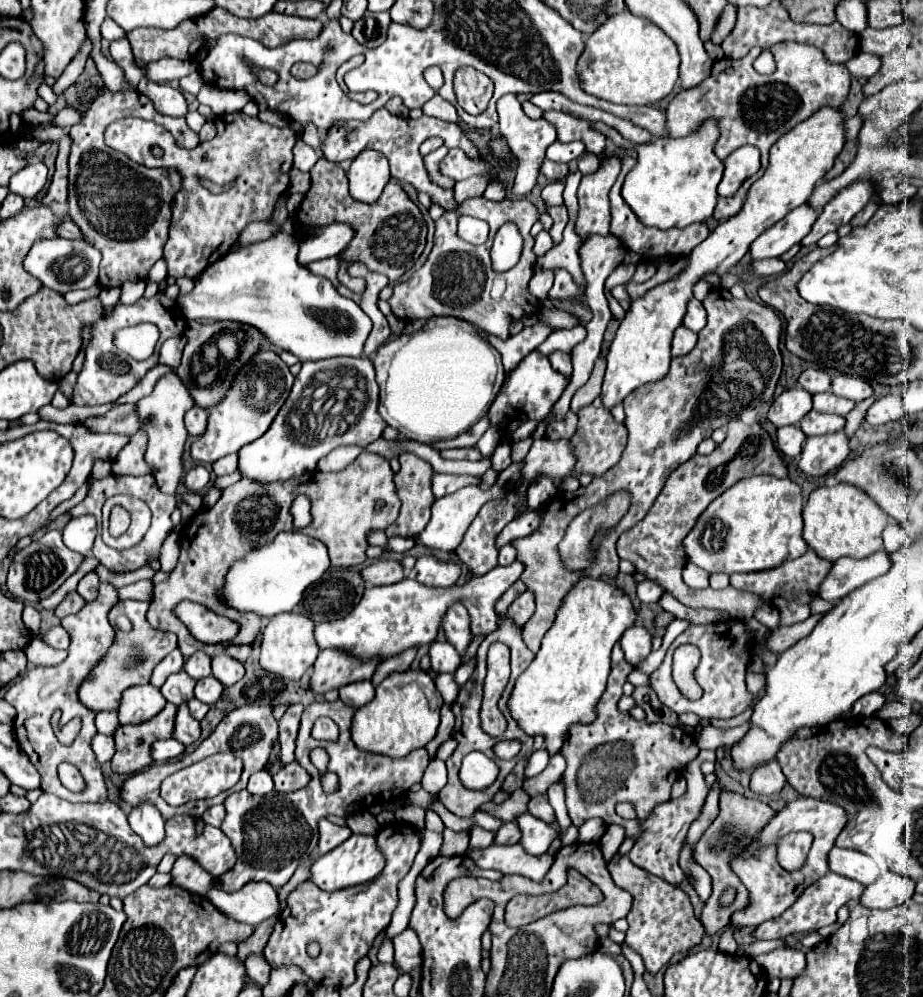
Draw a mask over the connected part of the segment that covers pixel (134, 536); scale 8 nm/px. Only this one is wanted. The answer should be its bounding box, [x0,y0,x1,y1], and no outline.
[103,496,151,550]

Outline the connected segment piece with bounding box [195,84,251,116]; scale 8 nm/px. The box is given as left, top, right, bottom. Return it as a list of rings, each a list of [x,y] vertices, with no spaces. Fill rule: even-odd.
[[[203,84],[195,98],[199,100],[199,104],[211,106],[215,116],[221,116],[227,112],[239,112],[251,100],[249,94],[245,94],[243,90],[217,90],[215,86],[209,86],[209,84]]]

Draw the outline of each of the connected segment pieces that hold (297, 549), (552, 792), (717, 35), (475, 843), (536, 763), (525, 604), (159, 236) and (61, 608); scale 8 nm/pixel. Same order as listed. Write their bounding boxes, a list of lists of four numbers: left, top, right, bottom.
[[219,532,329,616],[547,784,571,830],[711,4,737,44],[471,828,495,848],[524,750,549,778],[507,590,535,626],[67,90,199,288],[55,592,85,618]]

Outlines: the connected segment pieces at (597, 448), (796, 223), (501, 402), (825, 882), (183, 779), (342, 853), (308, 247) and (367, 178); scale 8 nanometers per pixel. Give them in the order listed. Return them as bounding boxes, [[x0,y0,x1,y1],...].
[[569,404,627,478],[751,204,819,260],[489,350,569,430],[755,872,865,940],[173,753,243,800],[311,834,385,892],[299,222,353,266],[347,150,389,202]]

